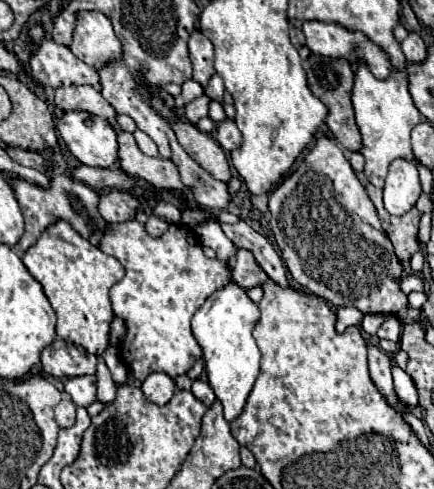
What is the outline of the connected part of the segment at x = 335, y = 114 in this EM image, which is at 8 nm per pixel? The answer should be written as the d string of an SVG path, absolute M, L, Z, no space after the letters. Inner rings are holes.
M309 55L303 61L303 69L307 73L307 83L309 83L309 89L313 91L313 95L317 95L329 107L329 115L327 115L325 123L327 123L329 131L333 133L333 137L345 149L359 151L363 147L363 143L361 143L359 127L357 127L355 117L353 117L353 107L351 107L351 89L353 89L353 79L355 79L351 63L343 57L331 59L331 57L321 57L321 55Z

